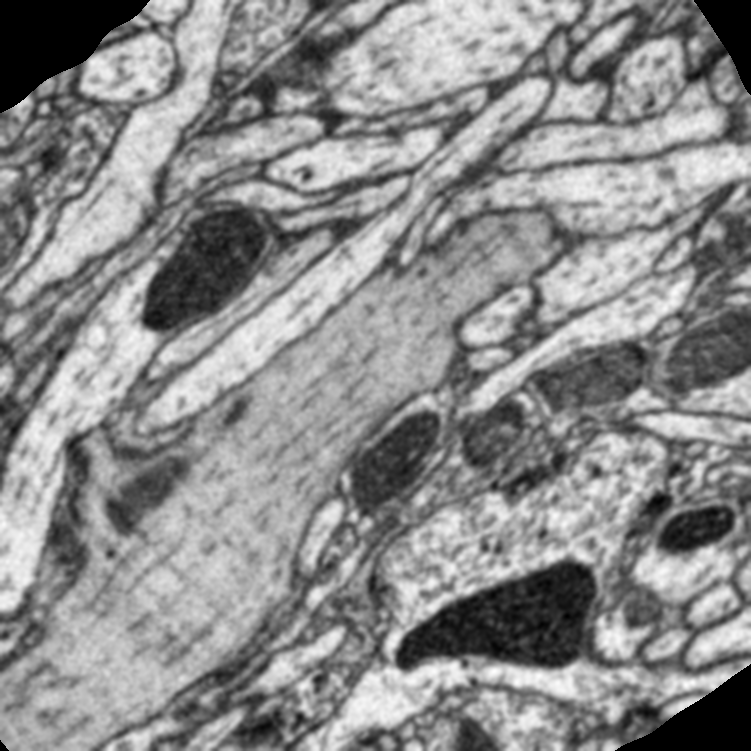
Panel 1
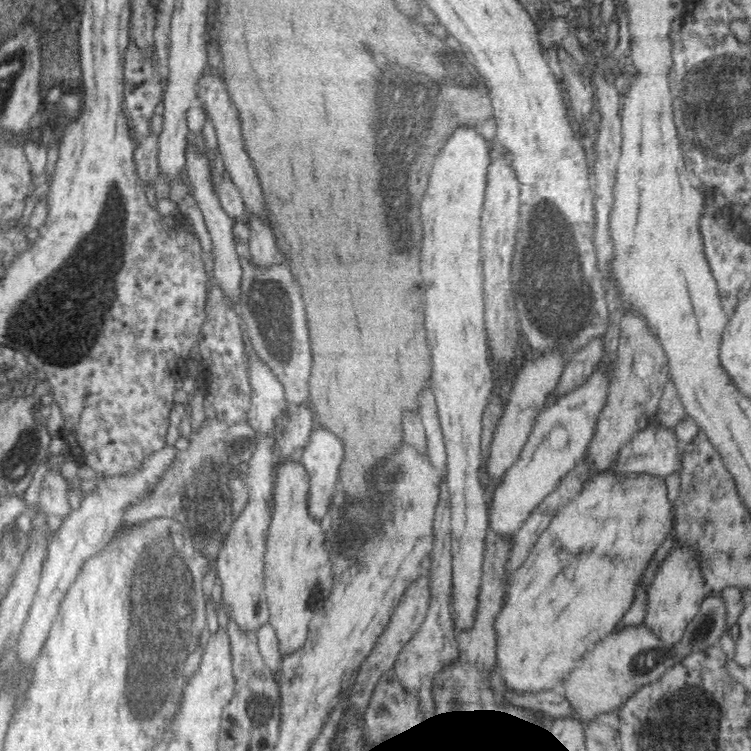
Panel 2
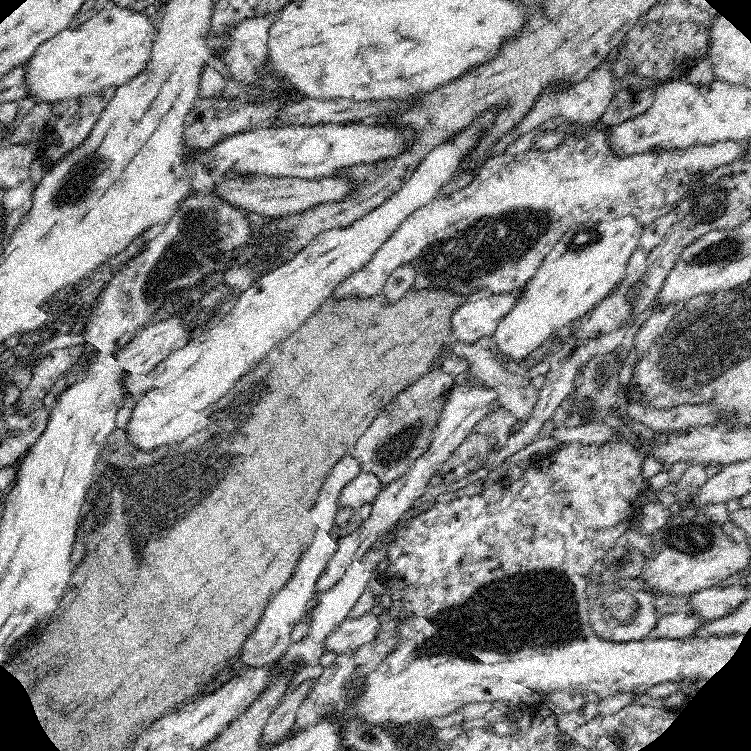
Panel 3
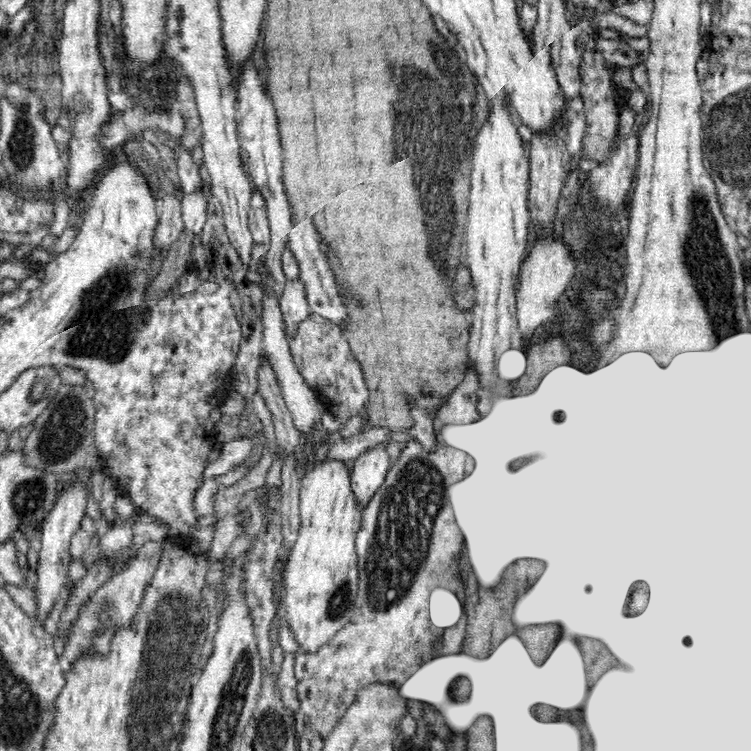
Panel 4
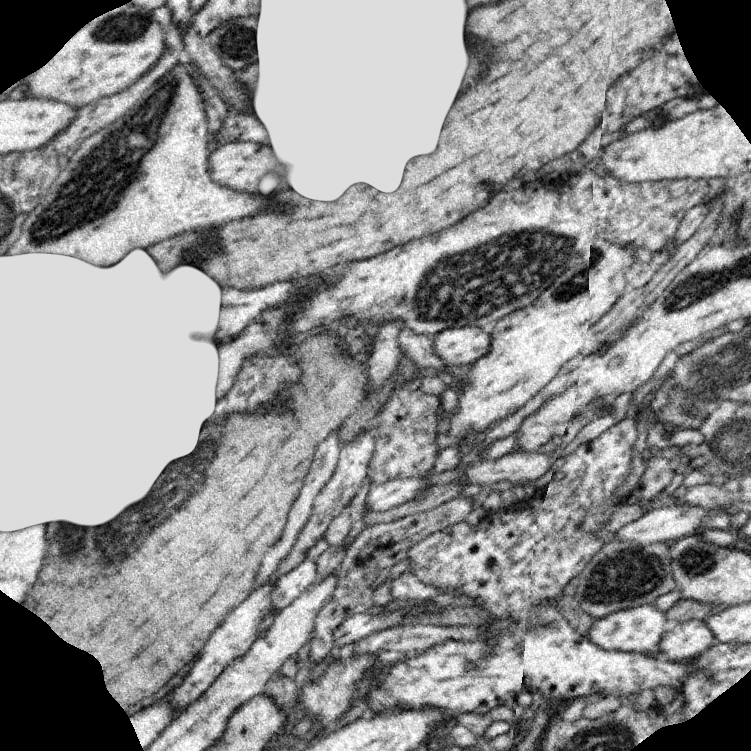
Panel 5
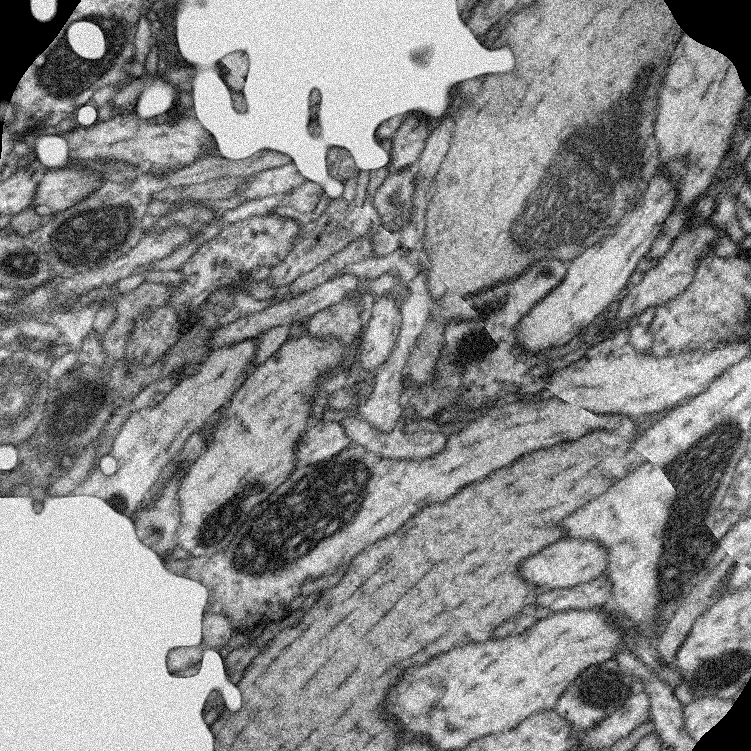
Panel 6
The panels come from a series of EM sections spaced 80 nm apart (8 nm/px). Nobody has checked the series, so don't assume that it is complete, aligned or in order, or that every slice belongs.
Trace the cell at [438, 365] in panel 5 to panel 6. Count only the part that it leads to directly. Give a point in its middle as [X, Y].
[398, 445]

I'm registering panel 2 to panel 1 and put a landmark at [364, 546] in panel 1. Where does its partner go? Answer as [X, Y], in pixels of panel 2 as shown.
[219, 224]

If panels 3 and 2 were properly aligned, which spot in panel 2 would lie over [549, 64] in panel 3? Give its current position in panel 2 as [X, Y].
[463, 656]

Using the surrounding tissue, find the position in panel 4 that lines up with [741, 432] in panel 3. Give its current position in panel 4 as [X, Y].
[88, 613]

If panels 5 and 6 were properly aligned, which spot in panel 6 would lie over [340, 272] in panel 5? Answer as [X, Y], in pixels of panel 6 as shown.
[446, 488]

